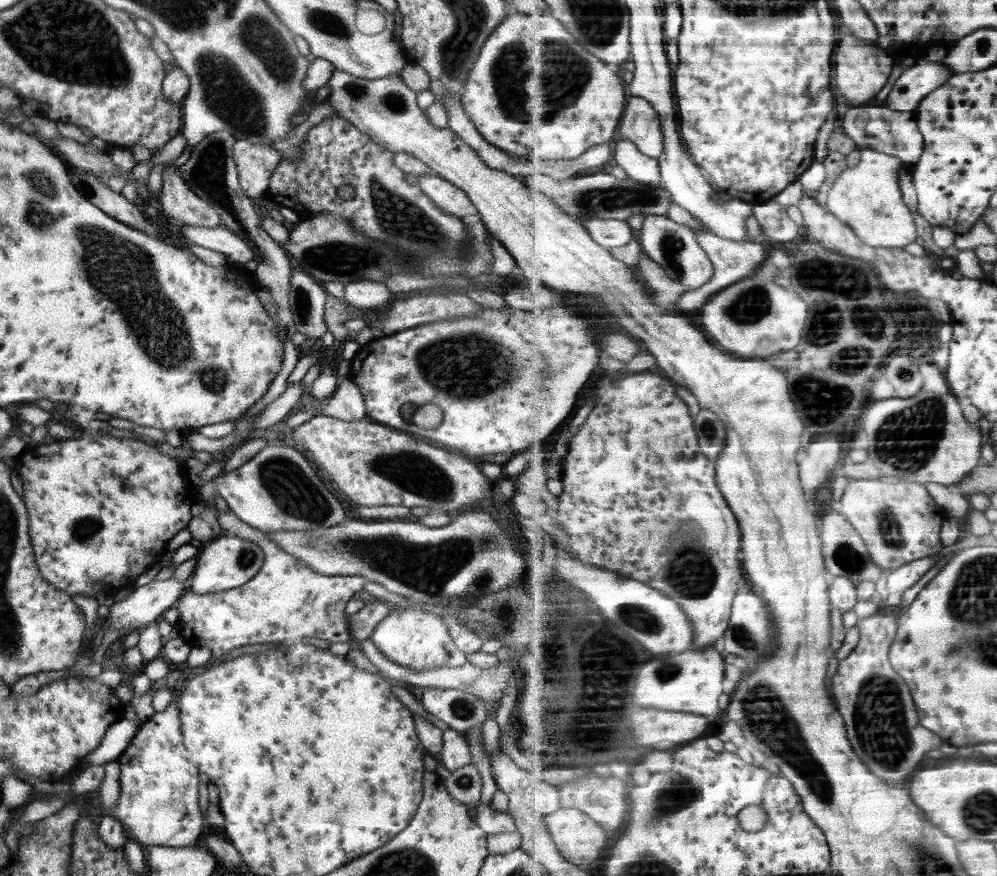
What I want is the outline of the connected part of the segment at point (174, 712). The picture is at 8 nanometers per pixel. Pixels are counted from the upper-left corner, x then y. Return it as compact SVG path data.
M172 700L164 711L155 712L146 722L141 723L138 732L117 760L120 764L120 795L111 816L122 822L129 839L143 846L194 846L202 834L205 821L198 808L199 770L190 760L190 754L184 746L178 702Z

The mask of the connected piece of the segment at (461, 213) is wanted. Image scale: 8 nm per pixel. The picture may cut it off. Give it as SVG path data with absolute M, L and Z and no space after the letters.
M435 174L416 177L416 183L440 211L458 218L478 214L468 195L448 180Z

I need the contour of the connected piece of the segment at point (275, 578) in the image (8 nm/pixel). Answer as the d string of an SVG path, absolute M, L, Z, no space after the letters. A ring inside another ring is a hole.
M218 510L218 523L225 534L254 541L262 548L265 560L261 570L253 576L248 583L238 588L210 593L195 594L188 588L186 592L175 602L174 608L178 610L178 622L176 627L180 629L180 637L184 638L192 647L206 647L212 651L214 661L228 657L238 651L252 648L278 645L278 642L286 642L288 639L298 637L323 638L332 642L352 642L349 630L347 614L344 612L346 604L357 592L362 593L364 586L369 582L361 576L326 576L309 568L304 562L297 560L278 548L268 534L242 522L232 512L220 512Z

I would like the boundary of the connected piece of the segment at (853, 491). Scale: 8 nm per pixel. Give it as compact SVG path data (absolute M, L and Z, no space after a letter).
M890 475L884 478L868 477L864 480L854 479L850 481L841 501L833 502L832 509L844 513L852 524L858 529L860 535L867 542L874 561L886 569L896 571L906 564L911 564L922 558L929 558L940 553L945 544L942 540L944 523L949 517L948 510L932 496L928 486L925 484L912 484L912 482L898 482L892 480Z

